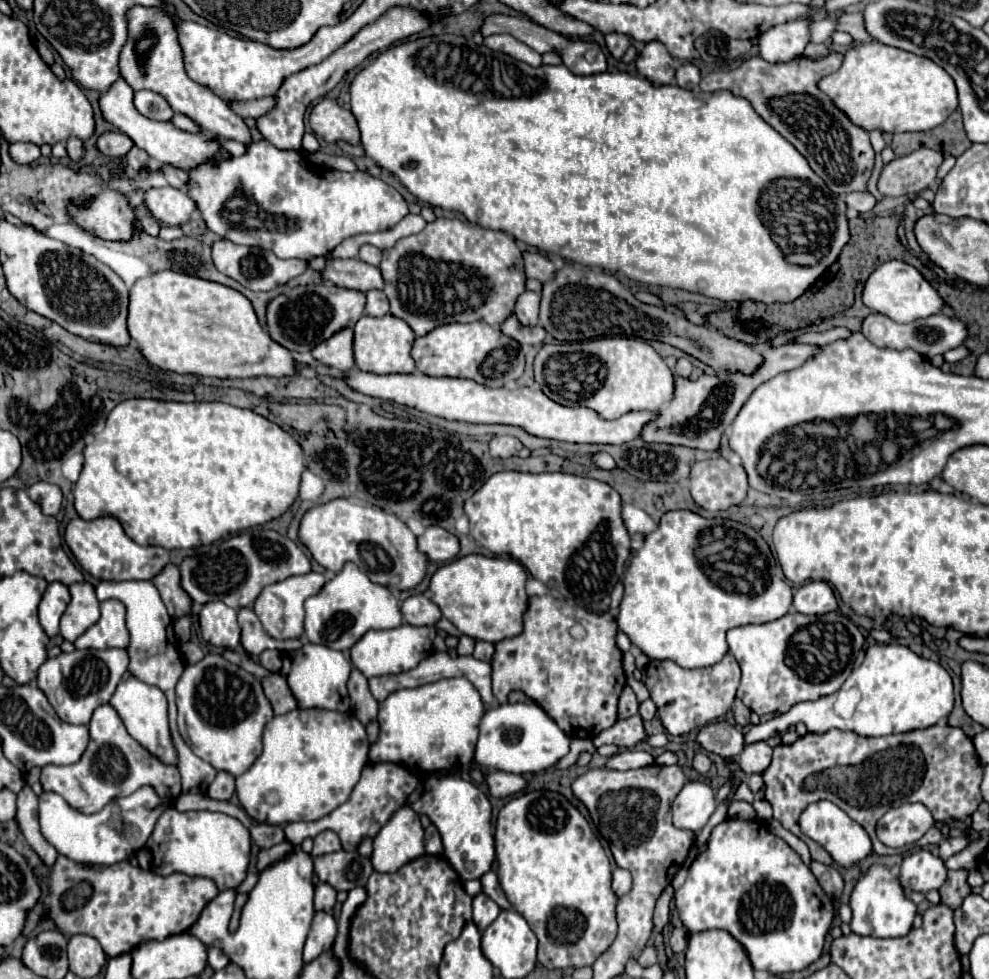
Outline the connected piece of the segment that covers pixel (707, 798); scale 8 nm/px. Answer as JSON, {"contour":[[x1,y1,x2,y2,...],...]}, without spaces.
{"contour":[[687,782,671,806,673,824,677,828,697,832,707,824,715,808,717,808,717,802,709,784]]}

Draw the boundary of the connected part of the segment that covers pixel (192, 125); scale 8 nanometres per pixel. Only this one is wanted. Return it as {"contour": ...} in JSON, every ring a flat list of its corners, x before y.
{"contour":[[175,114,175,118,171,120,179,130,183,130,183,132,191,132,191,134,199,134,201,132,201,126,195,122,195,120,191,120,191,118,187,118,185,114]]}

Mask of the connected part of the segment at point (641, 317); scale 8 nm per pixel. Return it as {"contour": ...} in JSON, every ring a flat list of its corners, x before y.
{"contour":[[565,266,563,270,557,270,551,282,543,284,541,296,543,300,539,320,543,328,559,342,583,342,601,336,633,336,643,340,659,340,681,348,683,352,715,368,715,372,743,370,745,374,751,374,751,370,755,370,755,366,759,366,761,362,761,356,743,342,727,338,715,330,709,330,707,326,695,326,687,318,667,312,659,306,639,302,615,276,609,274,597,274,589,268,575,270,573,266]]}

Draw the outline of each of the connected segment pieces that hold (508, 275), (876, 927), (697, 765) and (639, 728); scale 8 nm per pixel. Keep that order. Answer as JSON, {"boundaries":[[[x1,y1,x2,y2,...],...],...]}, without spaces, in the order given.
{"boundaries":[[[437,218,433,224,427,224,419,234,413,234,413,236,407,236,407,238,401,238,391,250,385,250,383,252,383,262,379,266,381,274,383,274,383,280,385,280,385,288,383,292,387,294,389,302,391,302,391,314,401,318,401,320,407,320,407,324,411,326,411,330,417,334,417,336,425,336,427,332,431,332,433,328,441,326,441,324,451,324,451,322,487,322,489,326,501,326,511,314,515,314,515,302,517,298,527,290,525,288,525,282,527,282,527,276,525,276,525,266,523,266,523,254,521,250,517,248,515,244,515,238,509,236,507,232,493,232,493,230,483,230,481,226,475,226,471,222,465,222,465,220,459,220,459,218]],[[873,866,853,888,851,894,851,930,859,936,873,936,873,938,901,938,911,930,915,918,915,904,905,898,897,876,893,876,883,866]],[[697,752,697,754,693,756,693,768,695,768,697,772,701,772,701,774,705,774,705,772,711,768,711,760,707,758,705,752]],[[637,714,637,716,631,716,627,720,619,720,619,722,615,722,615,726,603,730,599,736,593,738,593,744,597,748,603,744,615,744,619,748,629,748,629,746,639,744,645,738,647,738,647,732,645,732,643,720]]]}

